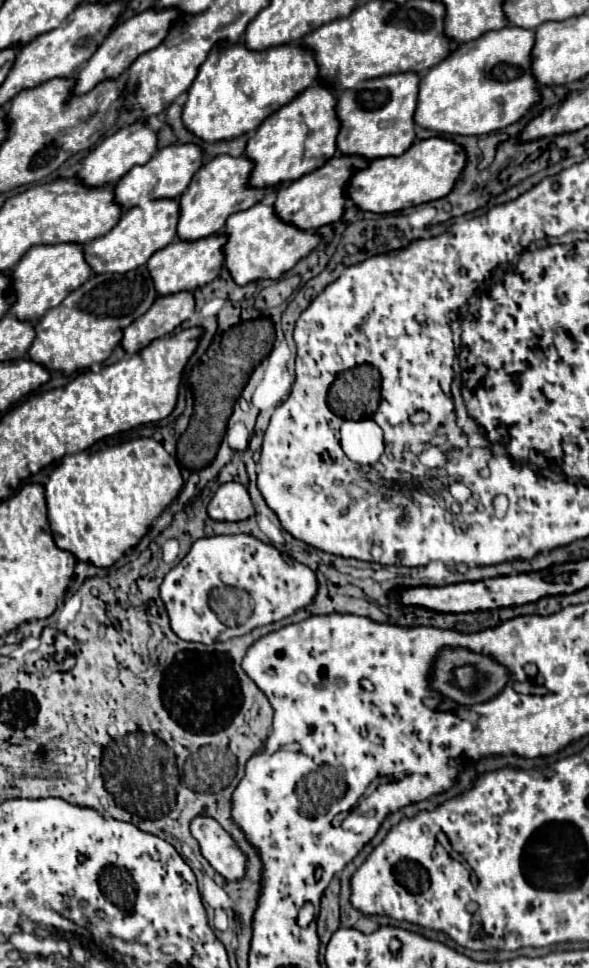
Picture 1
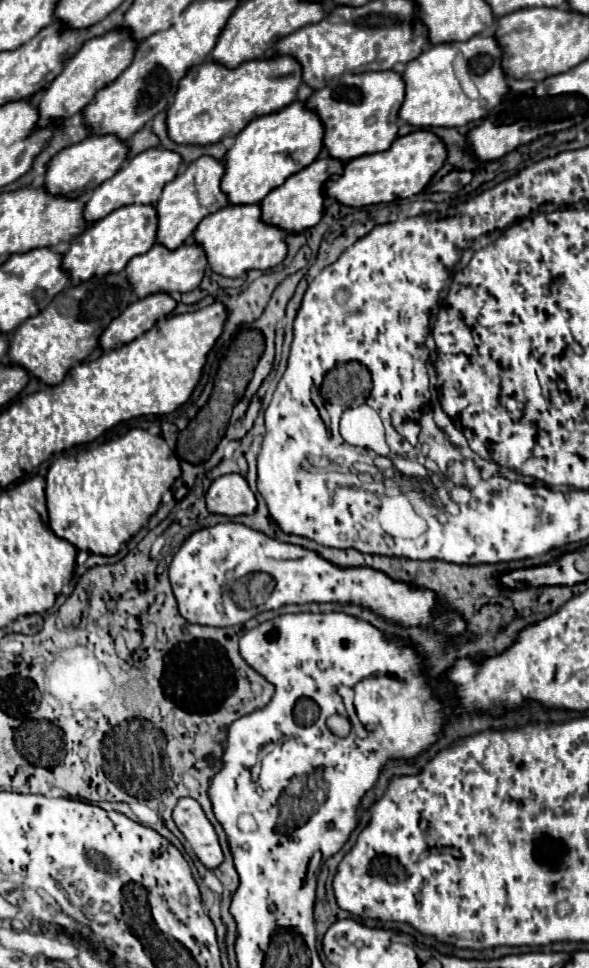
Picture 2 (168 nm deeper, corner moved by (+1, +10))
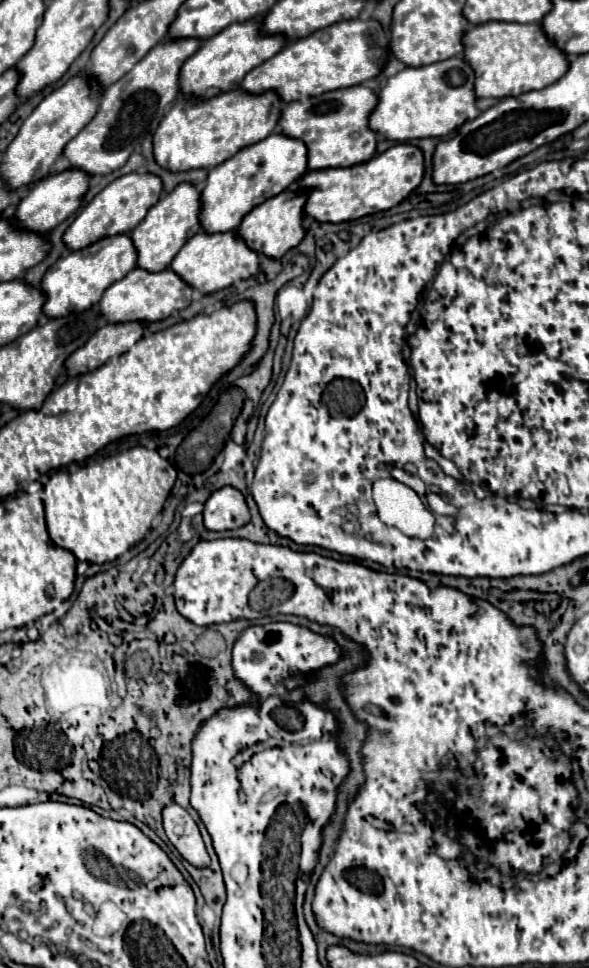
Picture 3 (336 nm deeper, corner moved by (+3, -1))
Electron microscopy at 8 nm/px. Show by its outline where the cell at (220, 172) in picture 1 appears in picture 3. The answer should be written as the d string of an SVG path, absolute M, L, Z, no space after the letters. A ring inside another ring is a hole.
M180 183L172 193L164 195L162 201L158 201L154 207L150 207L146 219L130 233L132 243L136 243L136 265L144 267L146 271L164 271L164 267L170 267L170 261L180 251L180 247L198 231L200 219L200 191L190 183Z

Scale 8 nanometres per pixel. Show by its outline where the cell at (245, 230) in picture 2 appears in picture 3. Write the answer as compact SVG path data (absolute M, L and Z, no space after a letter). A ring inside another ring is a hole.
M200 231L190 241L184 243L184 247L172 259L170 269L176 271L176 275L180 275L180 279L184 279L184 283L188 283L192 289L198 289L202 293L216 293L242 279L256 275L258 265L260 265L258 253L248 249L246 243L240 237L236 237L234 231L214 235Z

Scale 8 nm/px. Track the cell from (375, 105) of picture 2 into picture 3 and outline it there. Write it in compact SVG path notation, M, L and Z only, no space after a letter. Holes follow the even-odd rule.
M364 85L336 89L318 97L286 103L280 111L280 131L300 139L308 147L308 169L352 167L376 153L376 133L368 127L368 115L376 107L376 95Z

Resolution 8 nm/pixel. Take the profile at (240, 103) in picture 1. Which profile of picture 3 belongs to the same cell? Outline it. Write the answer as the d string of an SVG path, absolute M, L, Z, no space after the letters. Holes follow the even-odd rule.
M242 89L220 93L208 101L178 99L178 103L172 105L170 113L160 121L158 129L154 131L154 159L160 167L172 173L190 169L212 169L236 155L240 149L272 135L278 127L280 103L282 101L274 91L250 95Z

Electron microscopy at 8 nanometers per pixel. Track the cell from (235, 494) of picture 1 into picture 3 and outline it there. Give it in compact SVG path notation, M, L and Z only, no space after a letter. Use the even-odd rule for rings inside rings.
M222 487L204 503L204 527L210 531L238 529L250 521L244 495L234 487Z

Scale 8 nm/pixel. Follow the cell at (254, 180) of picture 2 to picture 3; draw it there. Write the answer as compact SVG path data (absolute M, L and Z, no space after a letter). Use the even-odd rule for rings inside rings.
M282 133L268 135L256 145L244 147L226 163L210 169L200 195L200 225L206 233L234 231L240 221L264 199L276 197L306 173L306 145ZM232 161L232 163L230 163Z

